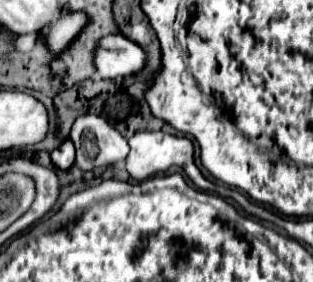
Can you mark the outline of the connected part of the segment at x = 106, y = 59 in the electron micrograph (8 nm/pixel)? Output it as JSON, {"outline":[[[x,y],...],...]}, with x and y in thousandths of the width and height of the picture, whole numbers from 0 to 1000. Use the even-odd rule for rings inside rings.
{"outline":[[[342,124],[316,145],[304,188],[310,273],[323,280],[374,280],[457,252],[470,230],[463,181],[399,124]]]}

